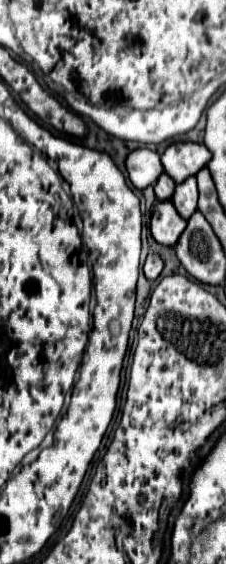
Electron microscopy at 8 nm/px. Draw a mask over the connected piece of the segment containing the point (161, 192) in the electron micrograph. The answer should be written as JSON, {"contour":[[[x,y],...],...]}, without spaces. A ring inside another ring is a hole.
{"contour":[[[163,173],[163,177],[159,177],[159,181],[155,183],[155,195],[159,201],[167,201],[173,197],[173,191],[175,191],[175,183],[171,181],[171,177],[167,177]]]}

